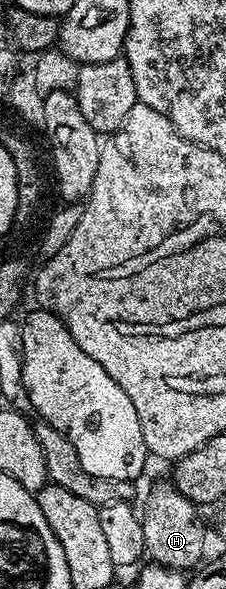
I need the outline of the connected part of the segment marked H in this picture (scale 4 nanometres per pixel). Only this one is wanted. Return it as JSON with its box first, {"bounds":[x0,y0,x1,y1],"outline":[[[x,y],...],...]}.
{"bounds":[142,482,206,573],"outline":[[[173,482],[156,484],[150,491],[150,512],[145,512],[142,518],[146,555],[162,567],[183,573],[189,572],[189,567],[197,568],[203,562],[202,554],[206,551],[206,531],[198,520],[198,511],[196,504],[184,497]]]}

